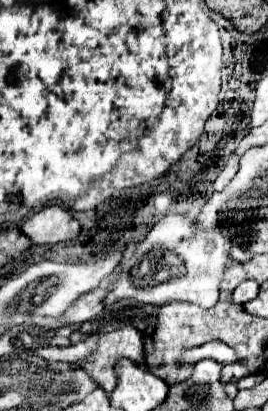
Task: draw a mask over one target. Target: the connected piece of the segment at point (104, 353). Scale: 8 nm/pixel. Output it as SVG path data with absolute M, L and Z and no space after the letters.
M123 325L117 331L103 333L97 349L91 351L91 355L83 363L77 363L77 367L85 369L91 379L109 395L117 385L113 367L117 359L123 357L137 363L143 361L143 337L133 325Z

